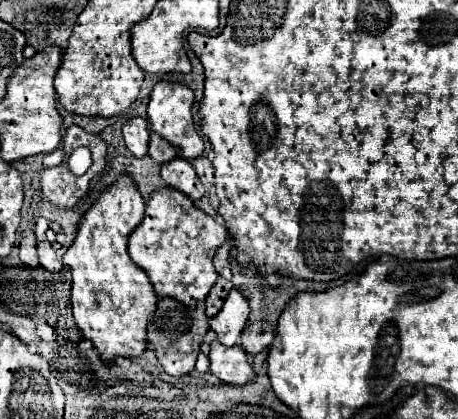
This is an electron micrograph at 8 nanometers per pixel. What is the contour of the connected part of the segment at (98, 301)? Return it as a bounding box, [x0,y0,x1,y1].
[63,172,157,362]

